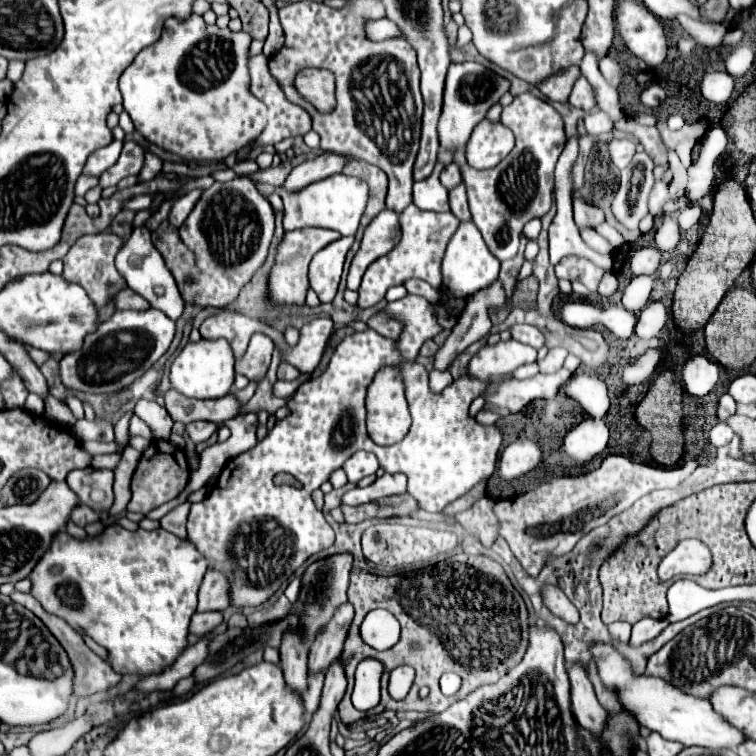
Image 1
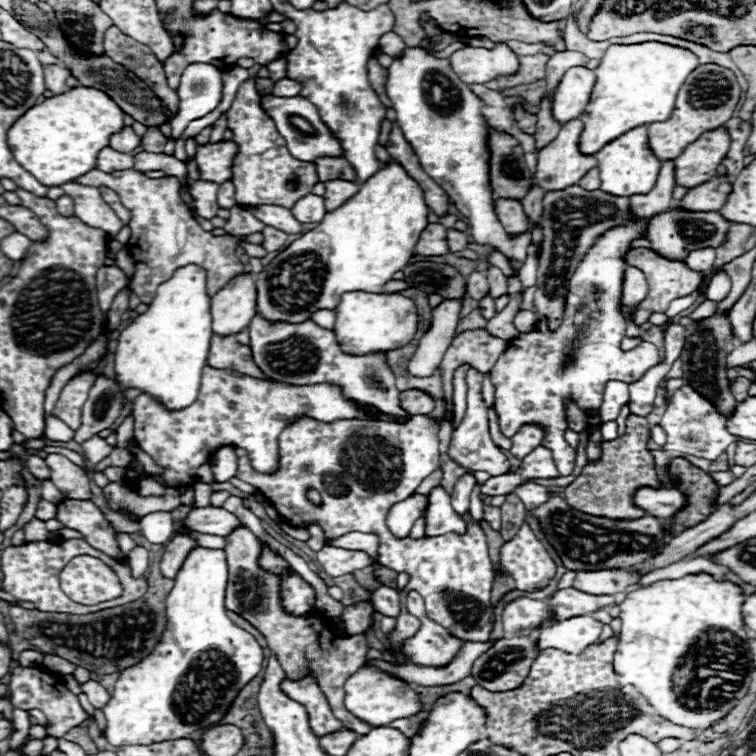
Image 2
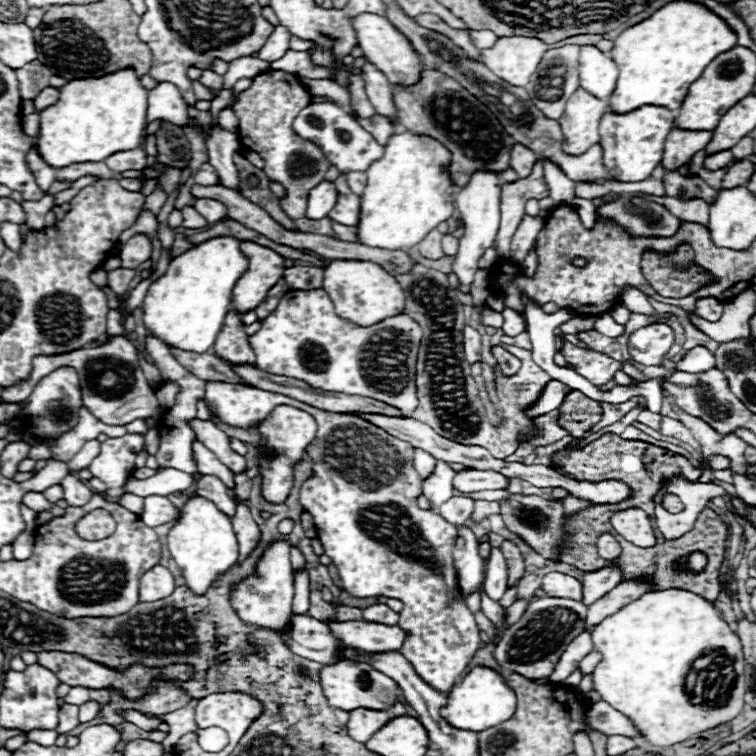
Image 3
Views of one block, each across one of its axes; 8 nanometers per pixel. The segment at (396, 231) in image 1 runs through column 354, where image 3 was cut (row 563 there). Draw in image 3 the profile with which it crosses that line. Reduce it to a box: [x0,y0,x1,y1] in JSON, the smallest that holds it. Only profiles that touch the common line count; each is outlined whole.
[232,540,294,628]

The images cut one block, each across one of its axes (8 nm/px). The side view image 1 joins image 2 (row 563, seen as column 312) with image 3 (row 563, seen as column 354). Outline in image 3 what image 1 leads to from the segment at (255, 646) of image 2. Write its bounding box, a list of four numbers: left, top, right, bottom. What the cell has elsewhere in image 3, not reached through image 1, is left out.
[168,496,238,594]

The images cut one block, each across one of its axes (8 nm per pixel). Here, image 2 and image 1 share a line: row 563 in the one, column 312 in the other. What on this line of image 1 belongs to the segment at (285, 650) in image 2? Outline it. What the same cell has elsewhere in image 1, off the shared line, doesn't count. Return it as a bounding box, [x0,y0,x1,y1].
[270,228,340,304]

